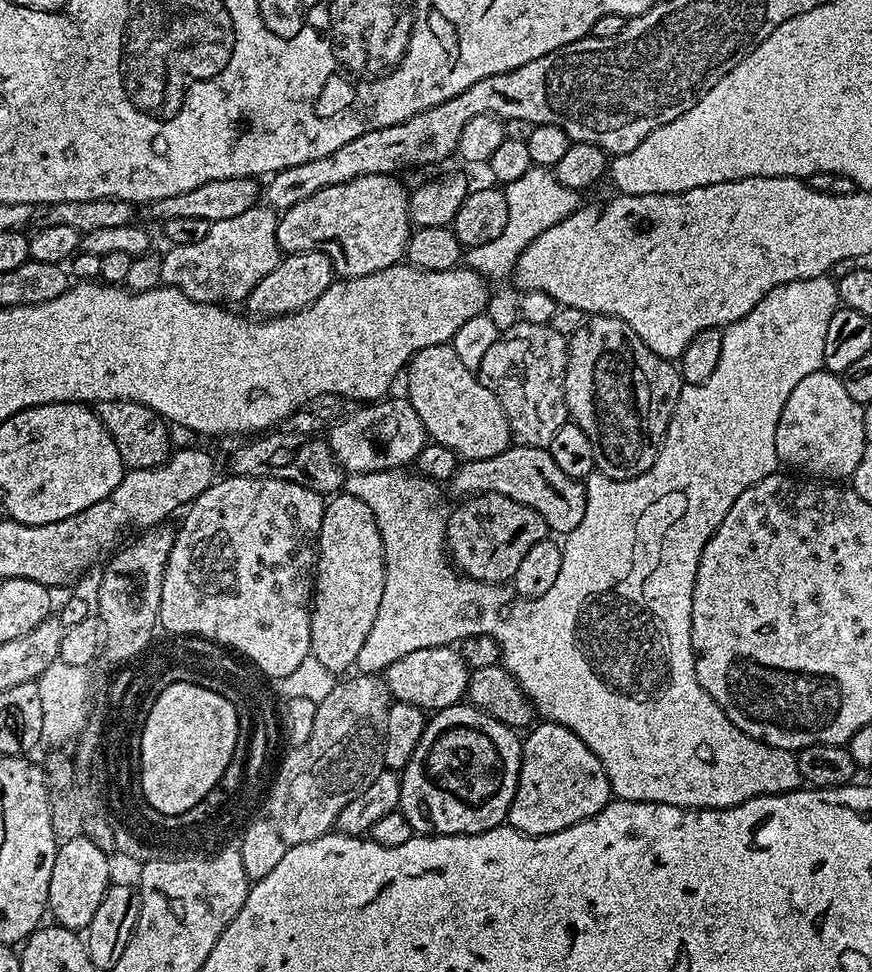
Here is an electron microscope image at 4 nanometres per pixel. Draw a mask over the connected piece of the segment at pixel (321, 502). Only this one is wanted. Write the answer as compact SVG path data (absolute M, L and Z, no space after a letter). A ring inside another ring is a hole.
M225 475L217 479L197 500L187 505L183 513L184 521L175 529L176 541L170 550L170 558L166 562L166 574L162 578L164 587L165 610L158 617L158 624L166 633L181 632L181 637L196 638L198 633L207 633L218 639L218 644L233 653L239 654L248 664L260 669L265 677L278 682L286 674L290 674L310 656L310 601L313 599L314 573L316 571L316 554L322 530L322 514L326 503L325 497L306 486L298 486L289 480L278 478L254 478L253 476Z

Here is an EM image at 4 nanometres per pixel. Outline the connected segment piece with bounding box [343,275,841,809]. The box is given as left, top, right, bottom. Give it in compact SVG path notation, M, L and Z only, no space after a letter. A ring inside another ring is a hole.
M827 275L818 278L806 278L786 282L774 290L770 290L738 322L728 325L723 329L722 358L718 358L718 366L714 366L714 374L706 378L701 384L684 384L680 389L680 397L674 406L674 414L670 418L670 426L664 435L664 441L660 447L658 458L654 458L654 466L642 474L638 474L629 480L612 480L601 472L591 472L587 478L584 489L586 490L586 515L582 522L574 526L574 530L567 533L563 541L564 557L562 558L562 570L558 574L558 582L546 590L536 600L521 599L504 616L504 588L495 584L485 584L482 580L471 580L469 576L461 574L454 567L450 553L446 547L446 512L440 509L441 485L435 480L421 476L412 470L391 468L388 472L362 472L352 474L345 479L343 491L354 498L362 498L366 506L370 506L370 514L374 514L374 522L378 524L378 530L382 536L384 547L385 566L385 589L382 590L382 602L379 603L378 614L370 627L370 634L359 651L355 667L364 674L376 674L382 666L390 662L398 662L406 654L423 648L434 646L452 646L457 642L464 641L472 636L489 635L500 647L499 663L520 684L521 690L529 698L535 711L545 721L554 724L564 724L602 762L602 766L608 775L608 781L612 787L613 797L617 800L633 800L634 802L658 802L669 804L679 808L733 808L742 802L746 802L755 796L769 796L779 792L794 792L801 787L802 781L798 774L798 762L796 752L783 748L771 748L761 740L750 738L706 694L702 682L698 682L696 673L696 652L692 648L692 595L694 594L694 582L698 578L698 562L702 558L702 550L706 550L706 542L722 526L722 518L725 511L734 502L738 502L738 494L742 490L750 490L756 480L771 476L777 471L776 447L774 446L774 434L778 430L778 418L782 414L782 406L786 406L786 398L790 398L794 386L802 382L810 374L821 371L824 368L824 351L826 350L826 329L830 326L830 318L834 318L836 309L841 307L840 290L837 281Z

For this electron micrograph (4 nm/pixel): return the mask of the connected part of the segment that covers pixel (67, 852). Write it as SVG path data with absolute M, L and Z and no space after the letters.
M84 835L72 840L65 839L56 849L54 870L50 874L47 911L56 919L53 921L59 927L87 930L90 918L94 918L102 898L108 893L109 883L110 871L106 854L94 841L88 840Z

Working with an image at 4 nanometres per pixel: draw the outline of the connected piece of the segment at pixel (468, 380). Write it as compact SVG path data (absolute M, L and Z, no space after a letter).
M451 343L426 346L415 352L406 365L407 376L406 399L414 406L414 414L422 418L425 432L435 443L454 450L457 457L464 460L494 458L494 454L502 454L513 443L512 431L508 428L508 419L498 398L482 383L479 375L468 369L465 363L458 358Z

